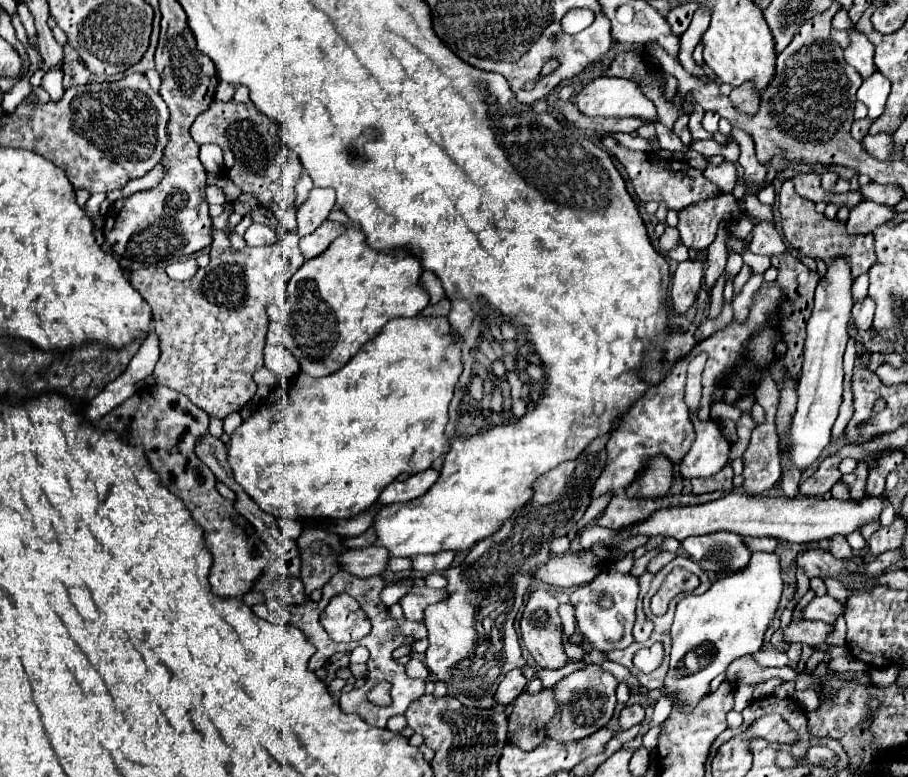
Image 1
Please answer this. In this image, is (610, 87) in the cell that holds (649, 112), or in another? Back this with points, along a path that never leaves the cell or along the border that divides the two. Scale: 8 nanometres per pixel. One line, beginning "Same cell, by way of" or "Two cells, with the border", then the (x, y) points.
Same cell, by way of (630, 97)

